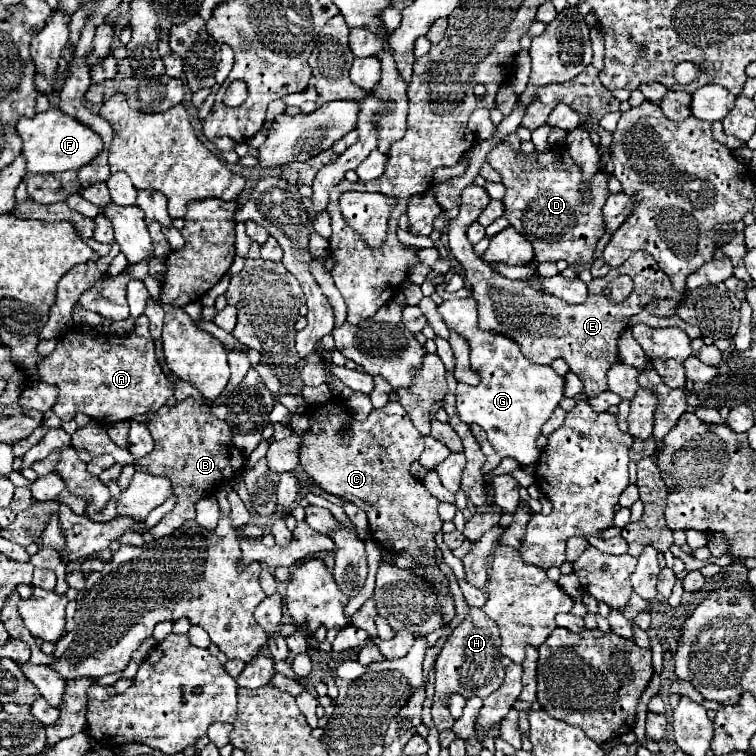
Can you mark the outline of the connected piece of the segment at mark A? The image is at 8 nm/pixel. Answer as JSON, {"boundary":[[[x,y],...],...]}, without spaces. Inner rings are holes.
{"boundary":[[[140,315],[132,333],[125,336],[94,333],[92,327],[70,327],[58,339],[56,349],[38,365],[38,377],[58,387],[52,411],[62,421],[72,421],[76,413],[84,413],[102,425],[112,425],[128,421],[132,415],[158,411],[174,395],[172,381],[156,361],[146,315]]]}

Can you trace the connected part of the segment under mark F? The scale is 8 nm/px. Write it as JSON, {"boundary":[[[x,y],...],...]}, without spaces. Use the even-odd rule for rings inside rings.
{"boundary":[[[48,109],[36,113],[32,119],[18,119],[16,131],[22,139],[22,155],[26,159],[26,169],[30,173],[62,173],[68,169],[80,169],[90,163],[102,149],[102,139],[70,115],[60,109]]]}

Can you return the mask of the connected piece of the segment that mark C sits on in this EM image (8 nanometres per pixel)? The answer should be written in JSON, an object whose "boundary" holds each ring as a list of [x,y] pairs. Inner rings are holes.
{"boundary":[[[332,397],[328,403],[308,411],[306,415],[320,419],[322,433],[304,435],[300,449],[300,465],[304,471],[326,493],[346,499],[366,511],[372,537],[384,549],[406,551],[412,557],[412,571],[436,587],[436,593],[440,595],[440,615],[444,619],[442,625],[448,625],[456,617],[456,605],[450,595],[448,577],[440,571],[436,559],[434,535],[442,527],[438,517],[440,501],[432,497],[410,473],[410,465],[420,457],[424,441],[408,419],[404,407],[400,407],[396,401],[388,401],[388,405],[384,405],[380,411],[374,409],[366,421],[354,421],[342,397]],[[342,431],[350,431],[348,445],[342,445]]]}

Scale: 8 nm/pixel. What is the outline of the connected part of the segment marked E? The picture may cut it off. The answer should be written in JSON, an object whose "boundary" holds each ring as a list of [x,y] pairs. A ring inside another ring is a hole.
{"boundary":[[[468,185],[462,195],[458,217],[448,221],[448,249],[452,257],[460,263],[466,287],[472,291],[472,297],[478,305],[478,327],[482,331],[508,335],[512,341],[520,345],[522,355],[532,363],[550,365],[558,357],[564,359],[570,371],[576,373],[584,383],[584,395],[588,399],[608,391],[606,373],[610,371],[612,365],[620,363],[618,337],[626,327],[630,327],[630,319],[636,317],[654,299],[672,299],[674,303],[680,303],[684,299],[684,293],[672,287],[668,275],[658,267],[652,255],[644,251],[638,251],[640,255],[632,255],[624,263],[629,266],[626,275],[634,281],[634,291],[624,303],[618,305],[608,301],[608,297],[604,297],[602,293],[608,283],[608,277],[592,279],[592,283],[588,285],[588,297],[580,305],[568,305],[562,299],[544,295],[524,279],[520,281],[506,279],[500,273],[496,273],[488,263],[484,263],[480,257],[476,257],[472,251],[472,243],[468,243],[466,239],[468,225],[472,225],[480,217],[480,213],[486,209],[488,203],[490,197],[484,187]]]}

